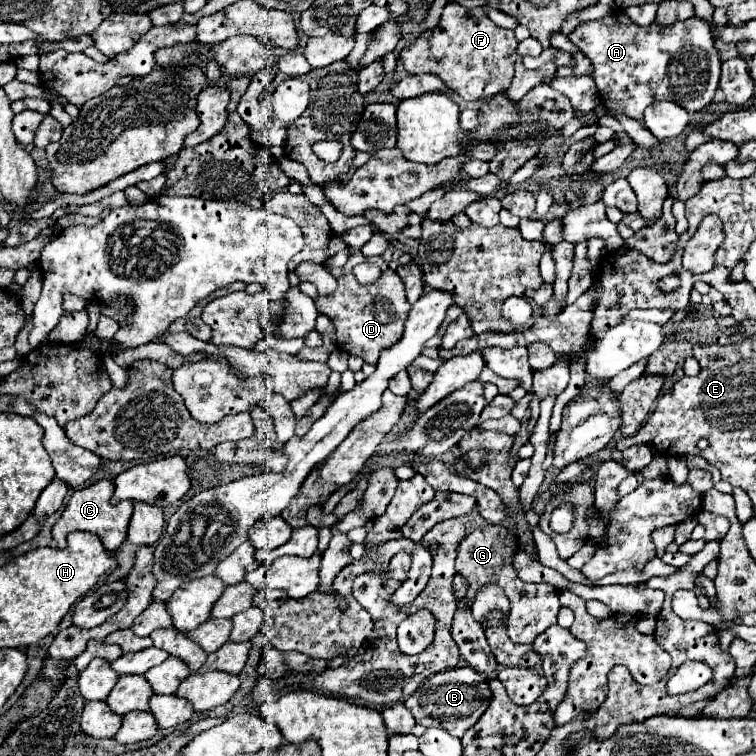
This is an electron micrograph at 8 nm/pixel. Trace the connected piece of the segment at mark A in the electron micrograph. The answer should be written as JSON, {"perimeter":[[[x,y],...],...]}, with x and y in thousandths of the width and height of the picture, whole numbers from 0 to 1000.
{"perimeter":[[[823,11],[810,13],[804,21],[767,32],[751,48],[786,85],[786,108],[794,122],[796,140],[849,161],[849,151],[857,138],[870,132],[889,132],[907,143],[910,148],[926,148],[934,143],[947,124],[952,106],[952,69],[944,61],[944,48],[937,29],[926,24],[910,24],[905,29],[892,29],[889,34],[841,34]]]}

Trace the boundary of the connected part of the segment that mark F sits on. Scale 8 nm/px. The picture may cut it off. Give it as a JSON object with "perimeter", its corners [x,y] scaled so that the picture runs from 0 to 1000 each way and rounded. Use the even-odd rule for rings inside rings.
{"perimeter":[[[593,3],[582,32],[550,48],[545,61],[532,69],[532,85],[540,98],[577,98],[614,132],[632,135],[675,114],[680,103],[683,61],[685,53],[680,42],[656,34],[640,11],[614,11],[603,3]]]}

